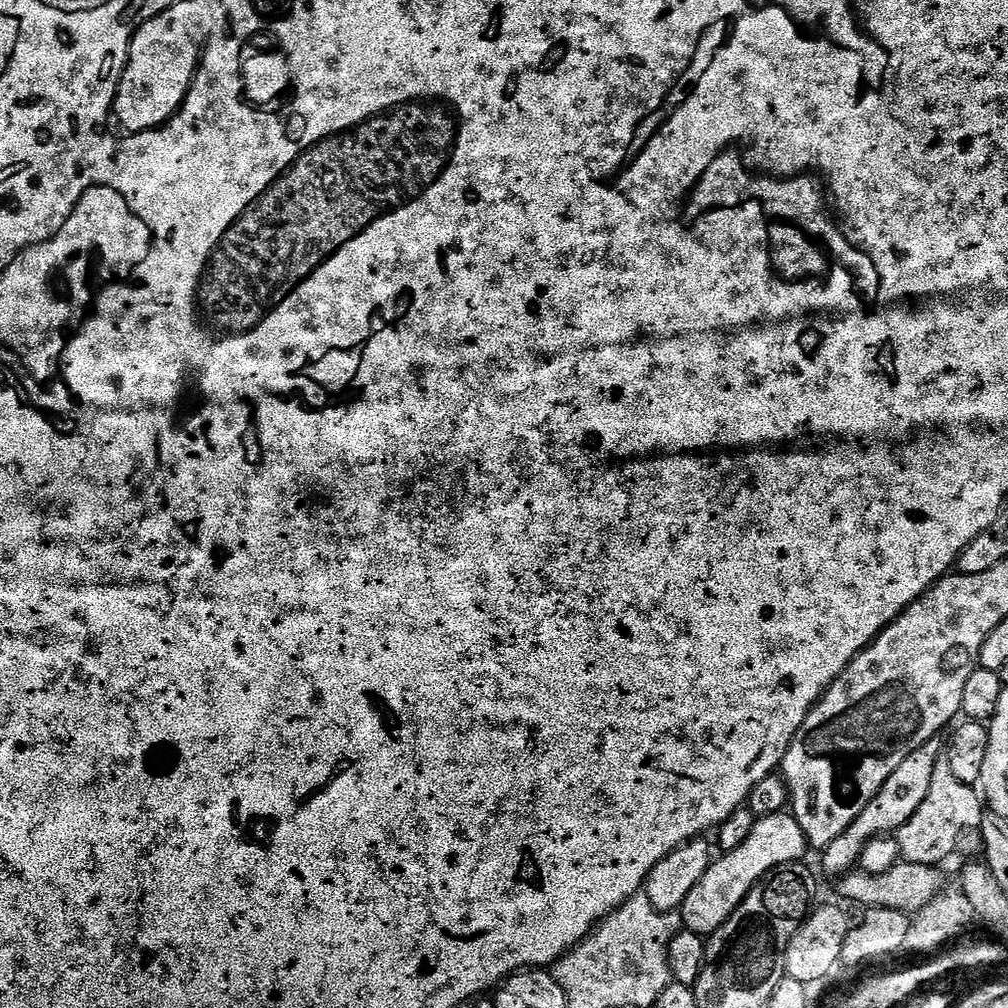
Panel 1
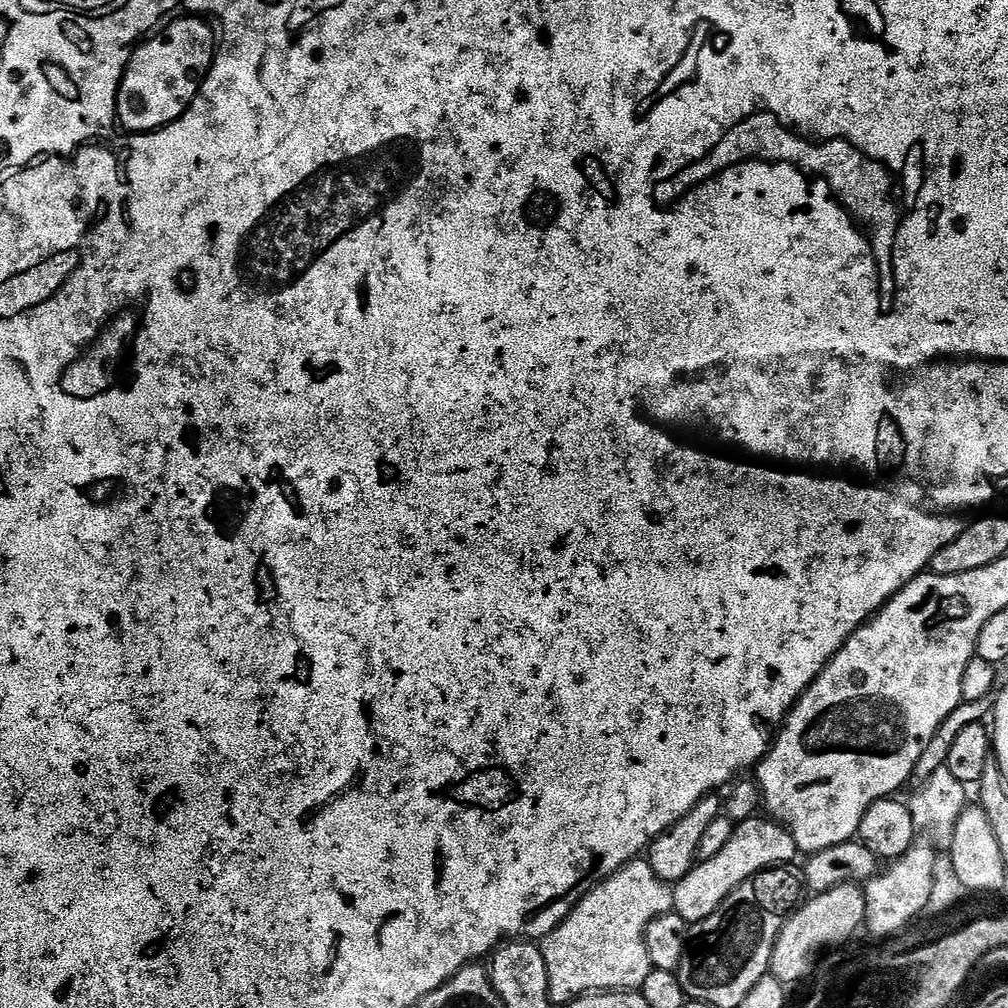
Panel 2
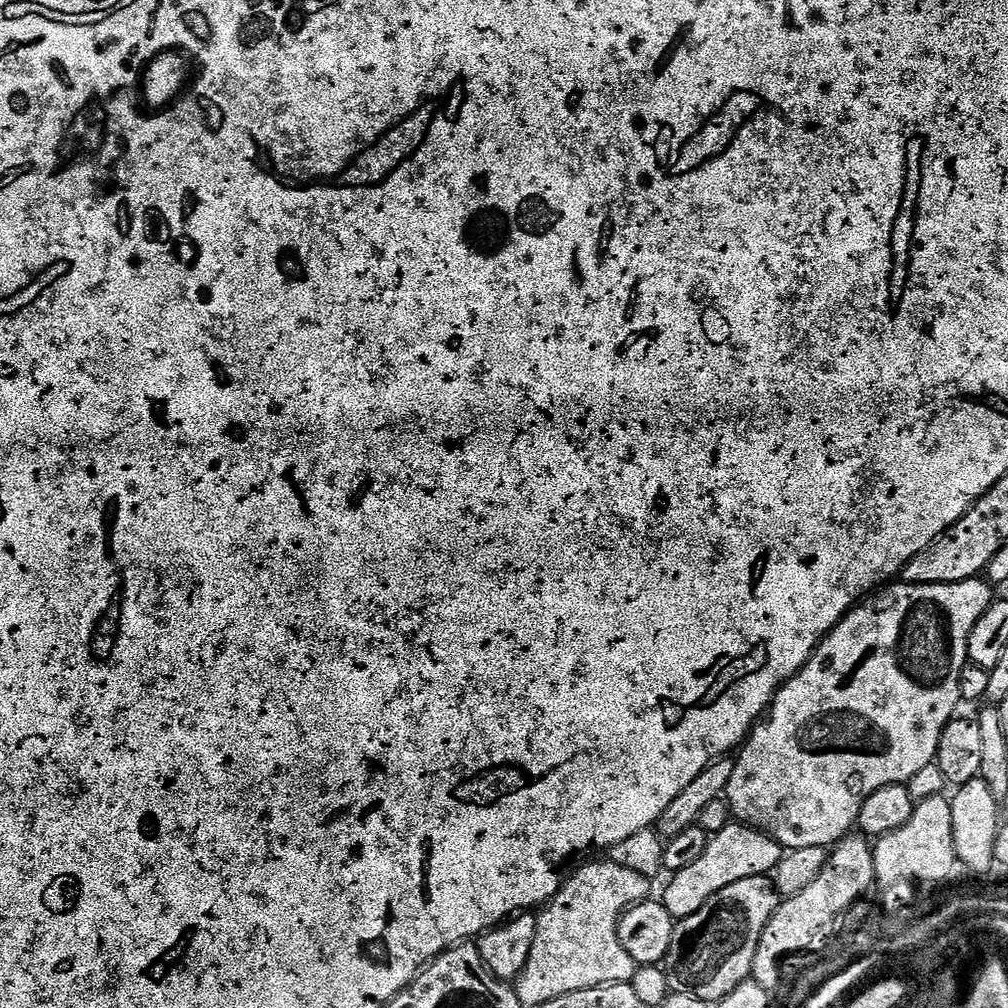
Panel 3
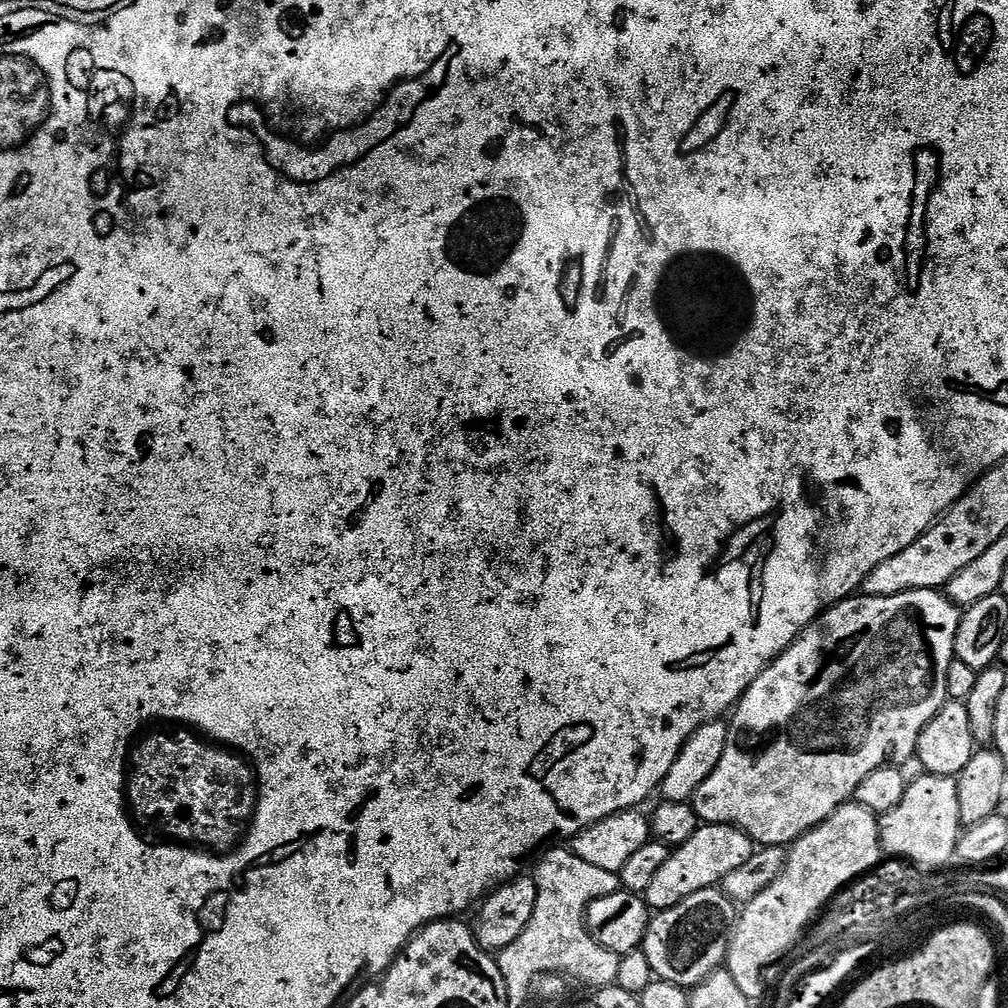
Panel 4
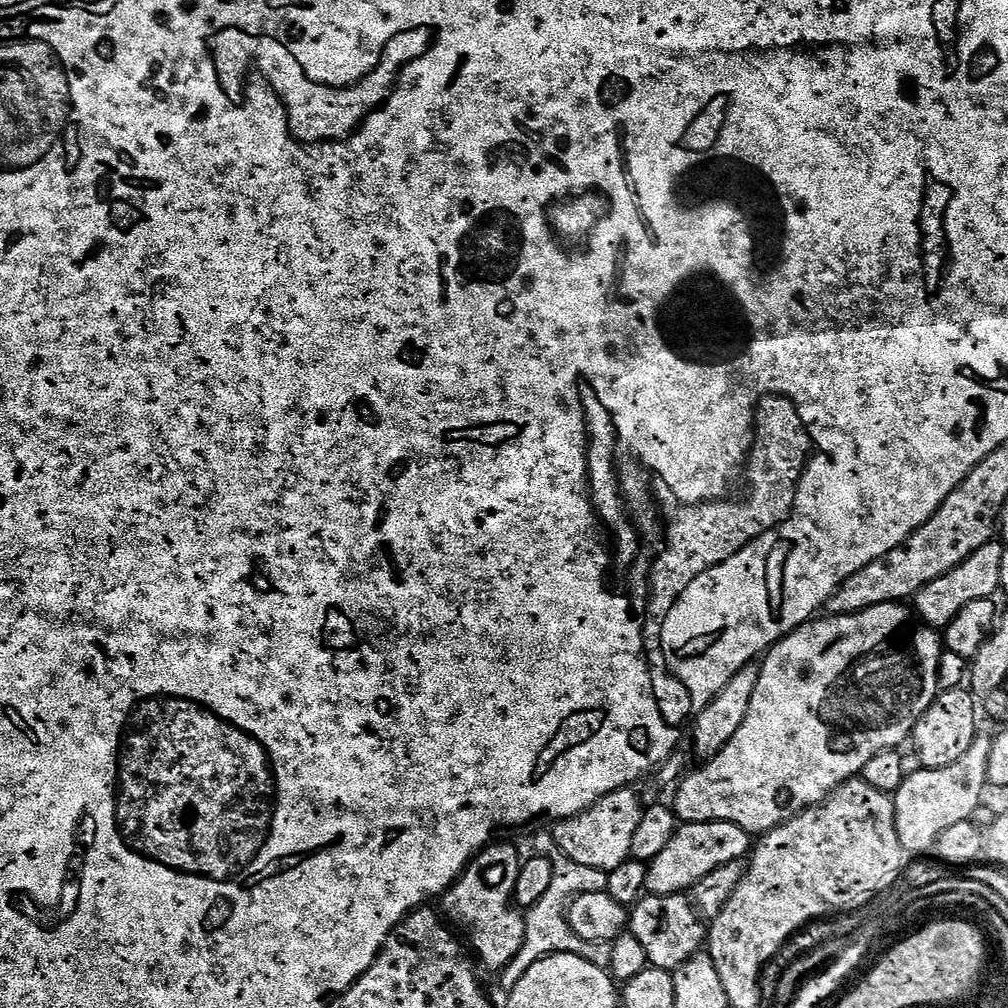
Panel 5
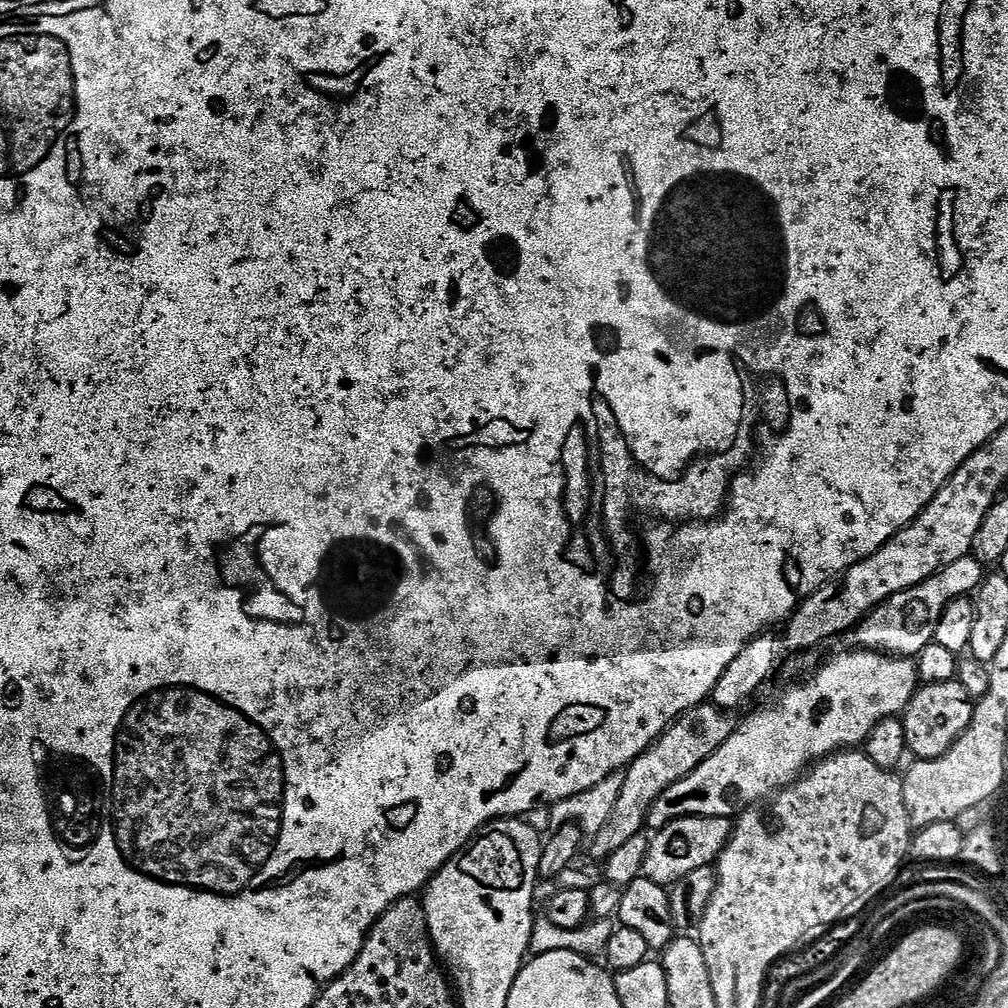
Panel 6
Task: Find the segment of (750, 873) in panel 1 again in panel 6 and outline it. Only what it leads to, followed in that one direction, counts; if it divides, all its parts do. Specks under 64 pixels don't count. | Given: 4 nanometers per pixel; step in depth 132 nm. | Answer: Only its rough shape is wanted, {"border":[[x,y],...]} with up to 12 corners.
{"border":[[683,816],[651,837],[643,875],[671,886],[715,865],[722,816]]}

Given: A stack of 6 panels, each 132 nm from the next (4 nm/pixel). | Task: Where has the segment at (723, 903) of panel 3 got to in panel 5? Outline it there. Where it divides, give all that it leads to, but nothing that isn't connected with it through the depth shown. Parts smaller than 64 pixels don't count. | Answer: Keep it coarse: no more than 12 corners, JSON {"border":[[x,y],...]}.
{"border":[[645,895],[630,935],[653,968],[675,970],[706,944],[687,895]]}

